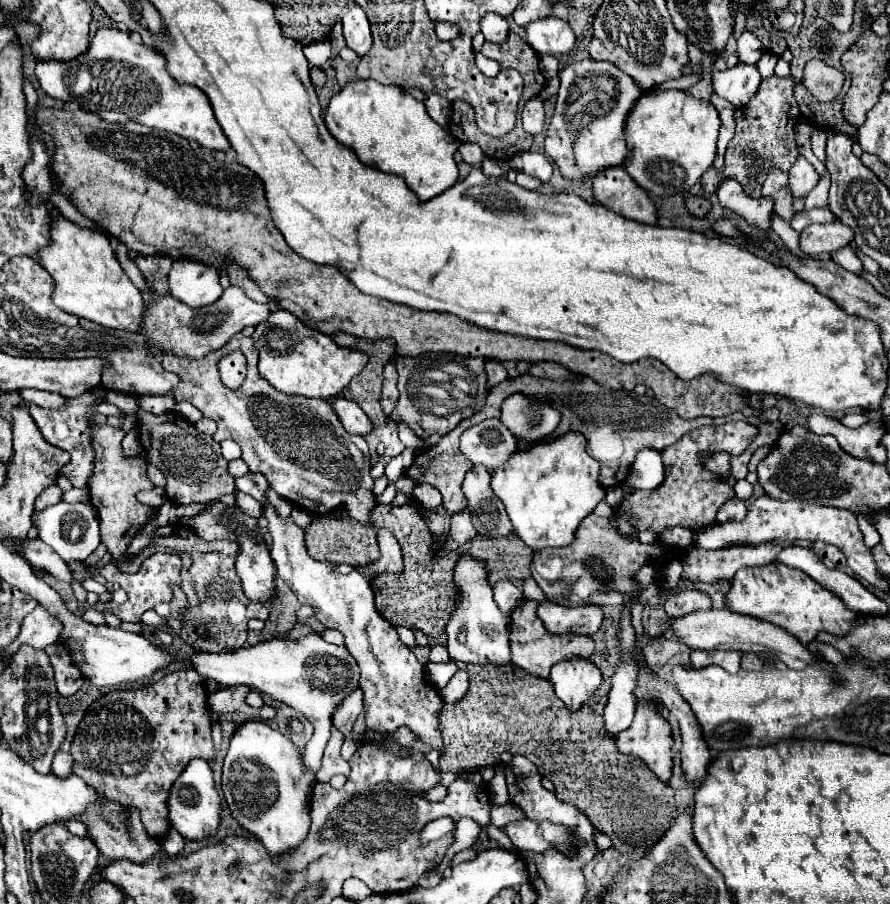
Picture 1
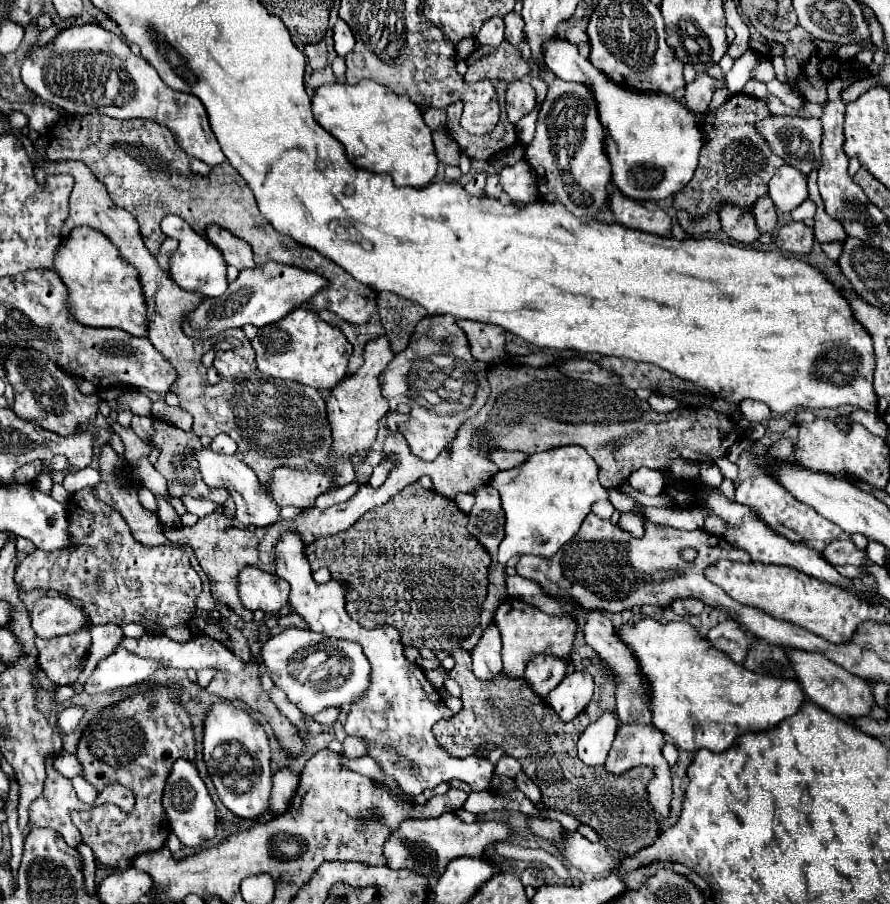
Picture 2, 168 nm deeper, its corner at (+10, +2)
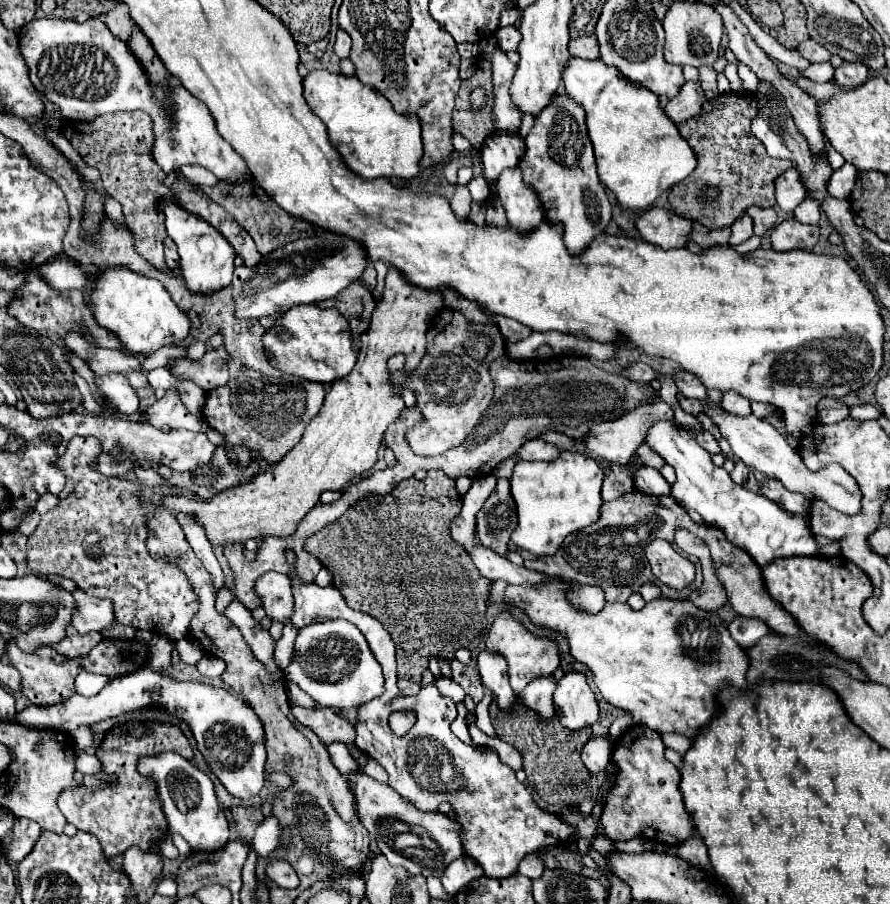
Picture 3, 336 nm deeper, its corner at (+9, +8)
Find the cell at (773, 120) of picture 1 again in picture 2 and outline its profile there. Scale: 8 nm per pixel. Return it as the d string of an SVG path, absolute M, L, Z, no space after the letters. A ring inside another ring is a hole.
M745 93L731 95L715 113L705 115L701 119L705 145L701 149L699 167L689 185L675 193L673 207L689 211L693 217L719 211L723 201L751 209L753 203L767 193L769 179L785 163L779 155L773 155L769 143L755 129L757 121L763 121L769 115L765 99L749 97Z

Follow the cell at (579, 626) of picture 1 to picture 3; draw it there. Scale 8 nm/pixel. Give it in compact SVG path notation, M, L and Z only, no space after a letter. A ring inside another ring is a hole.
M502 613L492 629L490 629L490 635L486 639L486 649L488 651L494 651L498 655L502 655L508 663L508 673L510 673L510 685L514 689L514 693L520 693L524 691L524 687L532 681L532 679L538 679L538 677L548 677L552 675L558 665L560 665L560 655L558 655L558 645L550 639L540 639L540 637L534 637L530 635L516 619L512 619L508 613Z

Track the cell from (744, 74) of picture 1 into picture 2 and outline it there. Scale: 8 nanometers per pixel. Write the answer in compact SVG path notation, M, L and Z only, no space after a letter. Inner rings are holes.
M697 73L695 81L687 85L687 91L685 91L685 105L691 109L691 111L705 111L709 101L711 101L711 95L717 91L717 89L723 89L727 87L725 79L713 79L711 75L707 73Z

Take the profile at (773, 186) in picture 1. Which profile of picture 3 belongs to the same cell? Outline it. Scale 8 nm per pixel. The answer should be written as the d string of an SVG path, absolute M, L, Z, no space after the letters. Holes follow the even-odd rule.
M752 205L750 209L746 209L746 215L752 217L752 221L754 221L754 235L758 235L758 237L768 233L776 225L776 211L772 207L770 209L762 209L762 207Z

